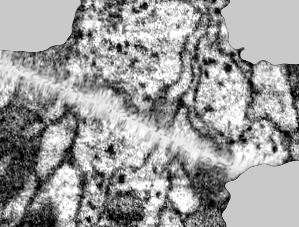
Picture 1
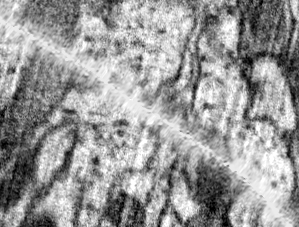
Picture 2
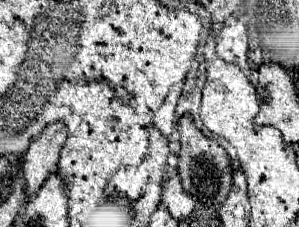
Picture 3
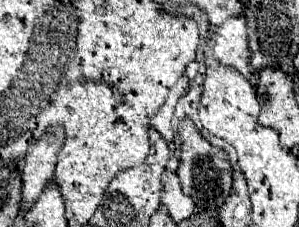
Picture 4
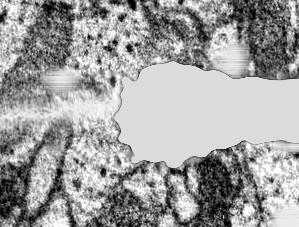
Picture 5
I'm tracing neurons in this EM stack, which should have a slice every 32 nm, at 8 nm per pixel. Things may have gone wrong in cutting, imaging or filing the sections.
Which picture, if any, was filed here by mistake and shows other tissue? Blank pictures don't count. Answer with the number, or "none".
none

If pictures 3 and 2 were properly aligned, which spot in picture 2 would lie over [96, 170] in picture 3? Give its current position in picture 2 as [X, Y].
[103, 176]

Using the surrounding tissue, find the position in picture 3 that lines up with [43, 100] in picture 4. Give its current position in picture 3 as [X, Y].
[43, 100]

